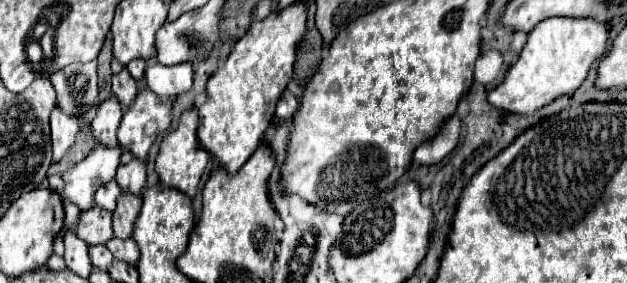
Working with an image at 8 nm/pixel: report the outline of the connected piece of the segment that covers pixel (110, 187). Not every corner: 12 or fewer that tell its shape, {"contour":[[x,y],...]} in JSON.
{"contour":[[116,179],[98,187],[96,205],[112,213],[116,209],[118,187]]}

